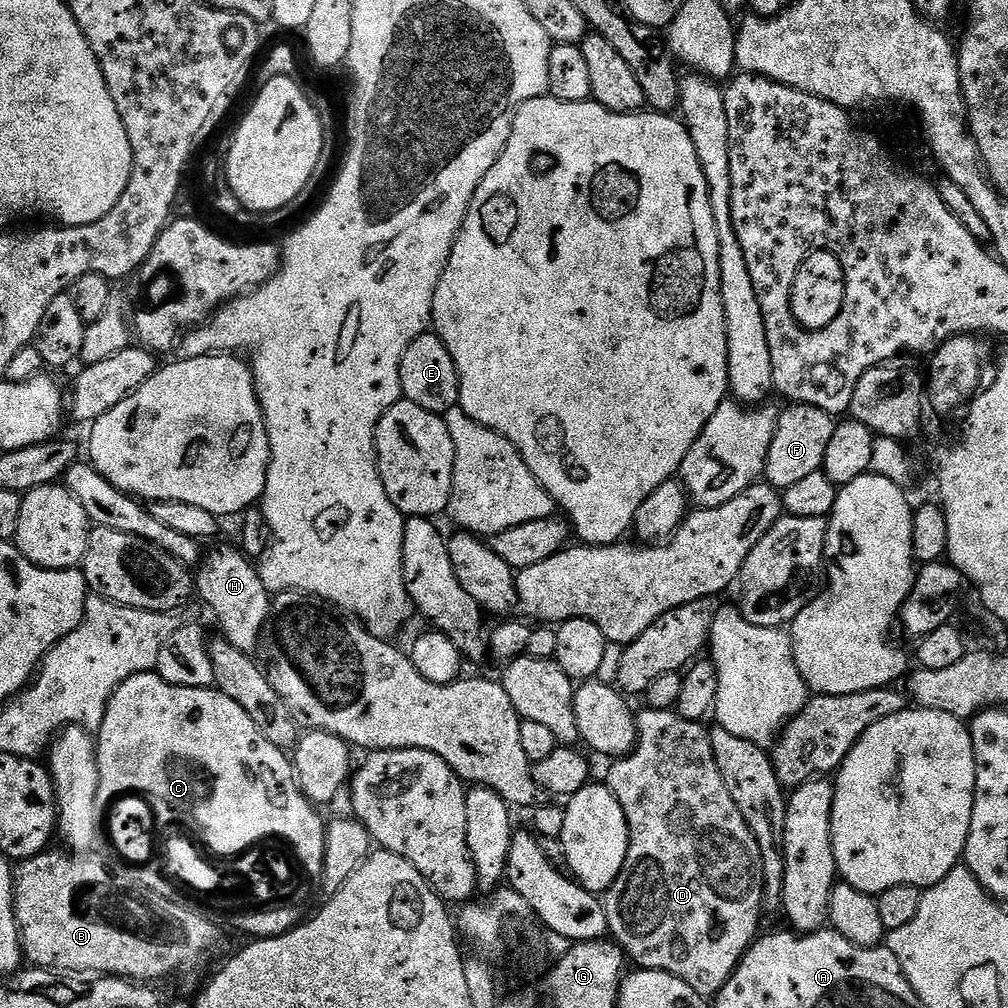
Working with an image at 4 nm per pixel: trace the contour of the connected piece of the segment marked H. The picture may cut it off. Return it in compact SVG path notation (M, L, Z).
M224 544L209 556L207 553L195 573L194 588L220 623L223 639L238 646L238 650L252 654L256 644L258 648L261 643L264 625L268 623L270 594L262 582L259 567L239 547L236 548Z

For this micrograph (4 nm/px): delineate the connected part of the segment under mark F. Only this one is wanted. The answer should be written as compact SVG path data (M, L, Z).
M792 404L780 413L774 438L770 442L770 454L766 458L763 479L777 490L795 486L801 478L821 471L826 458L826 446L834 434L837 421L828 412L809 404Z

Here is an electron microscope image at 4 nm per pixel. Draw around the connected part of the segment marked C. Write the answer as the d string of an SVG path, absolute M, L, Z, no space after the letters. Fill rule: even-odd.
M155 671L139 672L137 676L126 678L122 686L108 699L108 709L104 715L102 726L98 730L98 743L96 745L96 761L100 771L100 785L98 786L98 802L104 801L104 796L112 796L112 792L120 792L120 788L140 788L140 792L148 792L152 796L152 804L156 804L158 810L162 810L165 818L171 820L185 820L187 824L192 824L192 828L197 828L204 835L204 840L216 848L216 852L236 852L236 848L246 848L256 840L256 836L264 836L264 832L284 832L284 836L292 836L296 840L296 848L300 848L300 856L310 858L311 864L324 864L324 851L326 850L326 838L324 830L326 827L325 817L320 817L317 805L304 797L304 792L296 783L294 775L294 764L289 753L285 749L274 746L258 730L258 726L234 702L234 698L226 698L215 687L210 688L179 688L170 682L166 682Z

